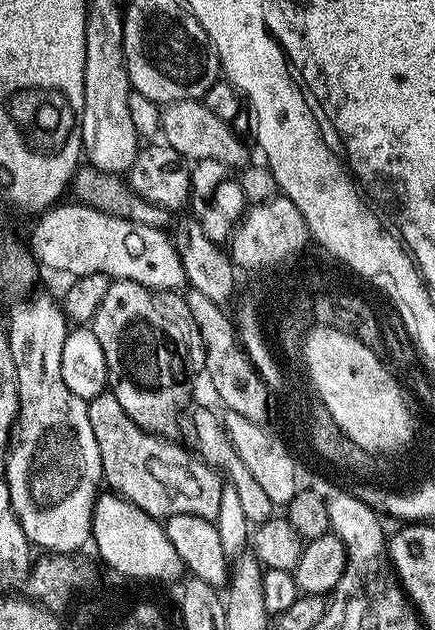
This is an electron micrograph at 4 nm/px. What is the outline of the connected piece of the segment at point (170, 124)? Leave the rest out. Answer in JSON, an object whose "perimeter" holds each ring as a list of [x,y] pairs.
{"perimeter":[[[181,100],[162,108],[161,139],[190,162],[224,162],[224,166],[231,170],[241,170],[251,163],[252,156],[245,142],[230,128],[233,127],[227,121],[216,118],[202,100]]]}

